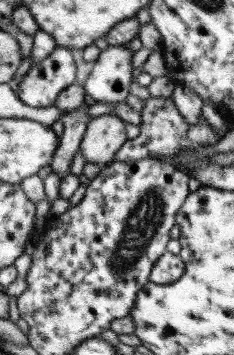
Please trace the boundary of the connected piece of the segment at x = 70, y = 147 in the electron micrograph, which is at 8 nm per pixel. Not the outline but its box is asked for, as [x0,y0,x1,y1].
[50,103,89,179]

